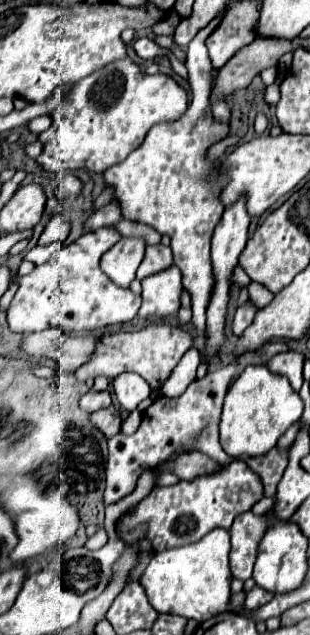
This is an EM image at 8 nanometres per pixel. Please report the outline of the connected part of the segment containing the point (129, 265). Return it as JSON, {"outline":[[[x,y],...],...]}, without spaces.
{"outline":[[[122,237],[107,253],[100,259],[100,267],[116,285],[128,287],[134,277],[136,269],[142,263],[144,255],[144,241],[142,239],[128,239]]]}

